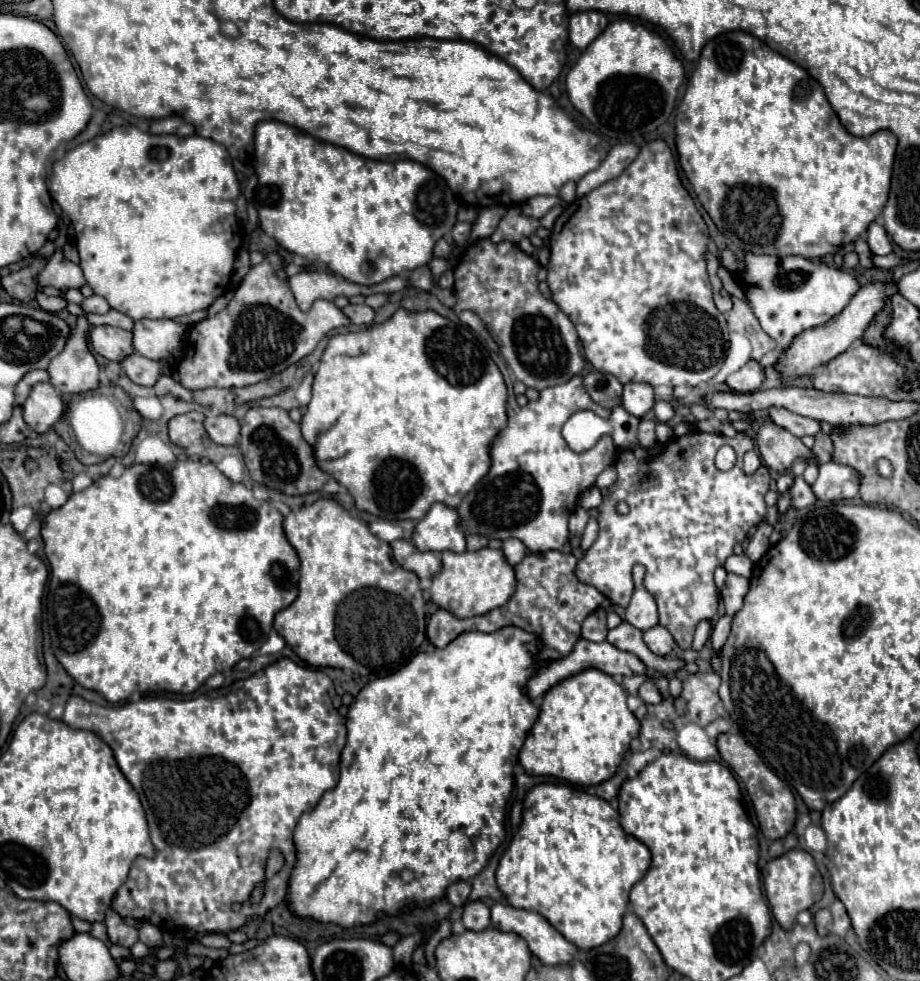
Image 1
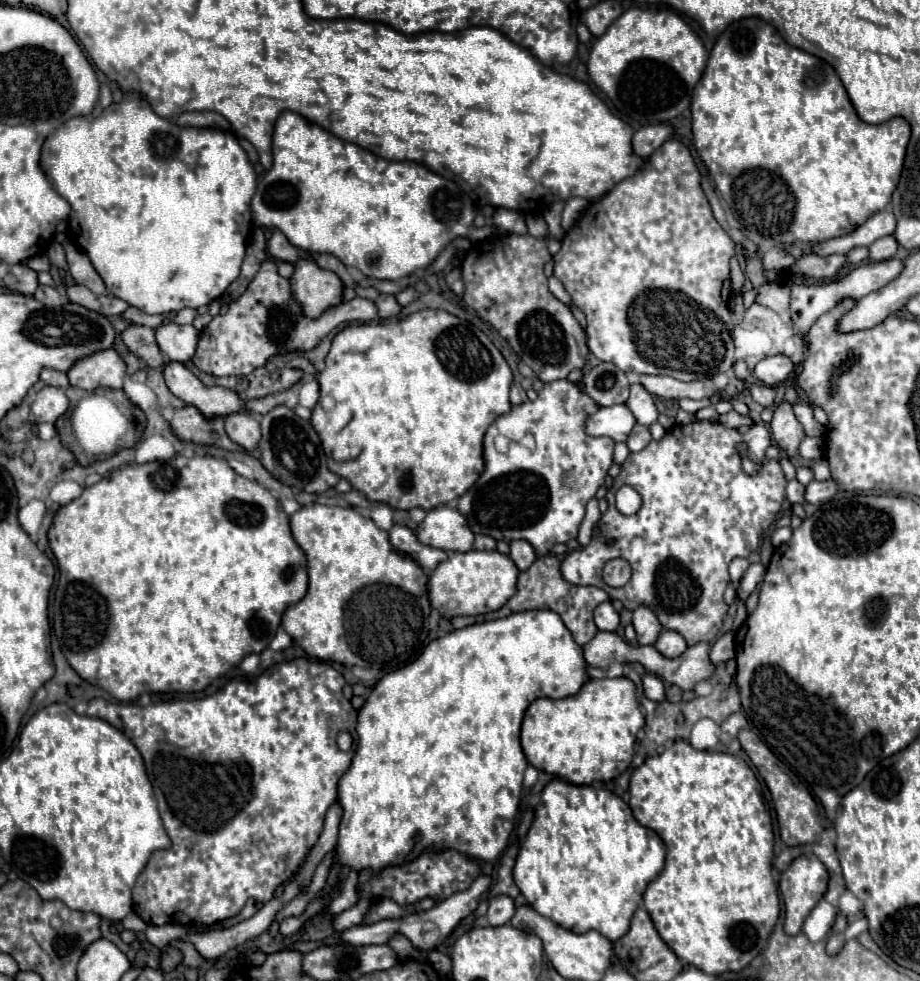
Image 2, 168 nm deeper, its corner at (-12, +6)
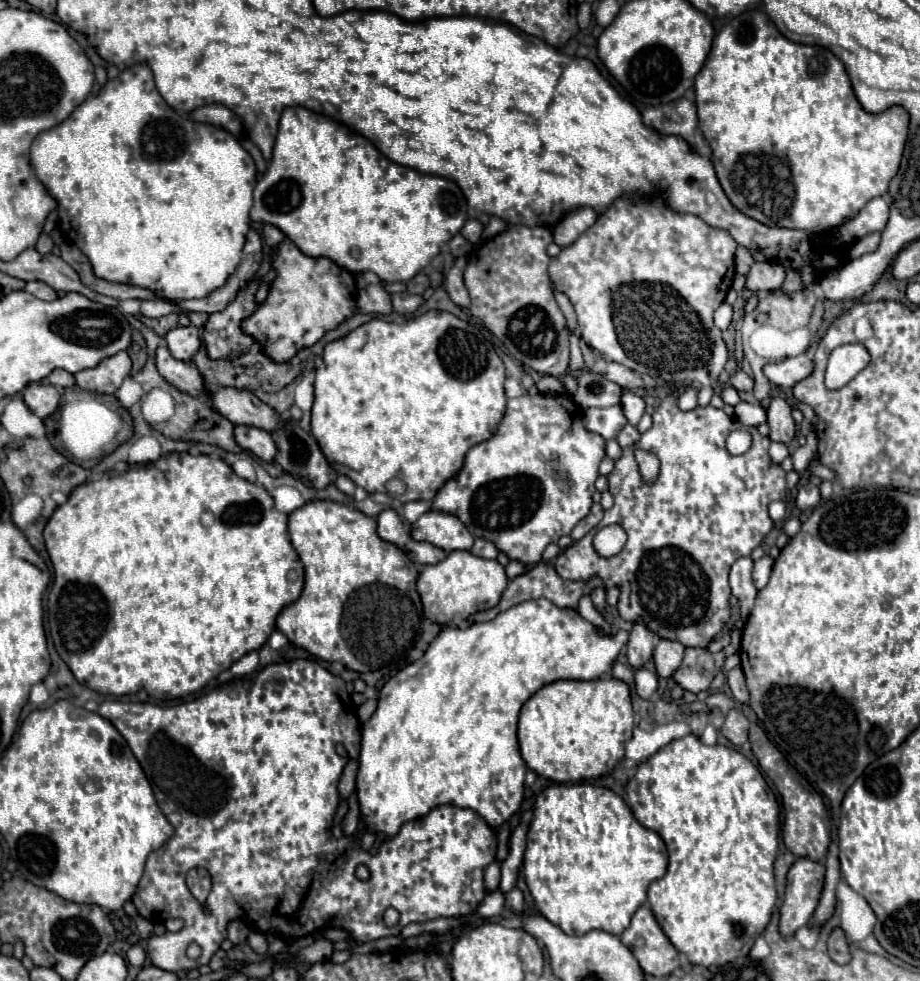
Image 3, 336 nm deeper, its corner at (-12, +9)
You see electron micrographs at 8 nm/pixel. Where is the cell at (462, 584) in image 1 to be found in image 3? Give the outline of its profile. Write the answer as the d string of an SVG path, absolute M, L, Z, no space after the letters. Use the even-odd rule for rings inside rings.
M451 552L445 560L433 566L425 566L417 580L417 590L423 600L423 612L429 620L447 624L455 614L467 618L475 612L495 608L507 588L505 568L497 560L485 560L471 552Z

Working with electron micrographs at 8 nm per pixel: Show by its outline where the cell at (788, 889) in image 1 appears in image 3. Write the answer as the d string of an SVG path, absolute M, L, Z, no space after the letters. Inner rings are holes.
M797 858L793 862L793 866L787 872L787 888L781 906L781 936L793 936L801 926L809 924L819 904L823 876L823 862L813 862L811 858Z

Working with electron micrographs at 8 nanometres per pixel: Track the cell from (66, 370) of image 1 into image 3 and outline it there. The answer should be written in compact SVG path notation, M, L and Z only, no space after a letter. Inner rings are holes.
M117 352L109 358L103 358L95 368L87 368L75 374L77 386L89 392L113 394L125 376L131 372L131 360L127 352Z

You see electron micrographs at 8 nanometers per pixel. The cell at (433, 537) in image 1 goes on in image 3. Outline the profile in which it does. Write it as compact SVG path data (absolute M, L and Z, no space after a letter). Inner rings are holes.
M441 510L425 512L411 526L411 536L415 540L431 542L437 548L443 548L445 552L471 550L475 540L473 534L465 528L465 524L457 516L441 512Z

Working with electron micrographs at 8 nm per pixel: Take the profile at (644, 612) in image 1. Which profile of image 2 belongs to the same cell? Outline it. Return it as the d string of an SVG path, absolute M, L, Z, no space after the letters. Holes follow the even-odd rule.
M639 607L633 611L633 627L637 631L637 645L653 645L663 629L649 607Z

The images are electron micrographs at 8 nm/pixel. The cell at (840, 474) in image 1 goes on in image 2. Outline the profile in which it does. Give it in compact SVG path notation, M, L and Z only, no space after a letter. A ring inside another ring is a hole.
M833 479L829 481L811 481L805 487L805 503L825 503L837 493L837 485Z

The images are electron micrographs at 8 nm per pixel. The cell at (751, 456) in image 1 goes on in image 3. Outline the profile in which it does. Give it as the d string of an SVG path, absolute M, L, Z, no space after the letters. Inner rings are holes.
M771 442L771 448L769 448L769 456L771 456L771 460L773 462L777 462L777 464L781 464L785 458L787 458L787 446L785 444L781 444L781 442Z

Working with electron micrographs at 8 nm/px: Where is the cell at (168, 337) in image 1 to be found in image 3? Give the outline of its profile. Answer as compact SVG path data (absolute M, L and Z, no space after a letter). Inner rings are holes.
M193 324L189 326L177 326L171 328L165 336L167 348L171 352L171 356L175 360L183 360L189 362L193 358L193 354L199 350L201 346L201 338L199 338L199 328L195 328Z

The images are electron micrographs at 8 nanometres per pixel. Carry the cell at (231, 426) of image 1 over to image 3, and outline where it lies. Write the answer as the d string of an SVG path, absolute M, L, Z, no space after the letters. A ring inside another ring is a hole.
M235 426L235 442L265 462L273 462L273 438L269 432L255 426Z

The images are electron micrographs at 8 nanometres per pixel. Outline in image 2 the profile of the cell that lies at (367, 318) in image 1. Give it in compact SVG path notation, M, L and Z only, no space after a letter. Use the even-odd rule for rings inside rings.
M379 295L377 297L377 309L379 309L379 317L387 319L387 317L395 317L397 313L401 313L401 305L397 303L395 295Z

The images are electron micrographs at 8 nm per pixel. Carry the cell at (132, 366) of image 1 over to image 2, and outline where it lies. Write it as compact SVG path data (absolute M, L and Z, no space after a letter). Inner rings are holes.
M167 363L163 377L173 395L197 407L205 417L227 417L245 411L245 401L241 401L237 393L217 385L207 387L181 363Z

